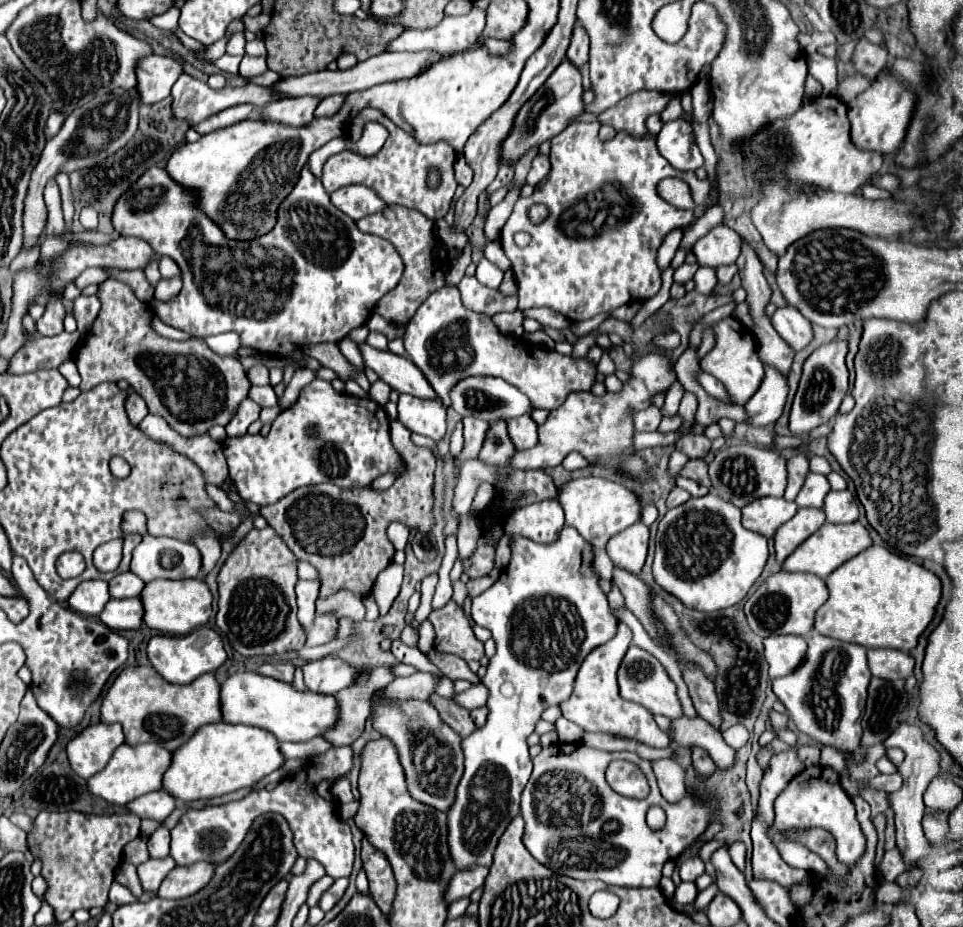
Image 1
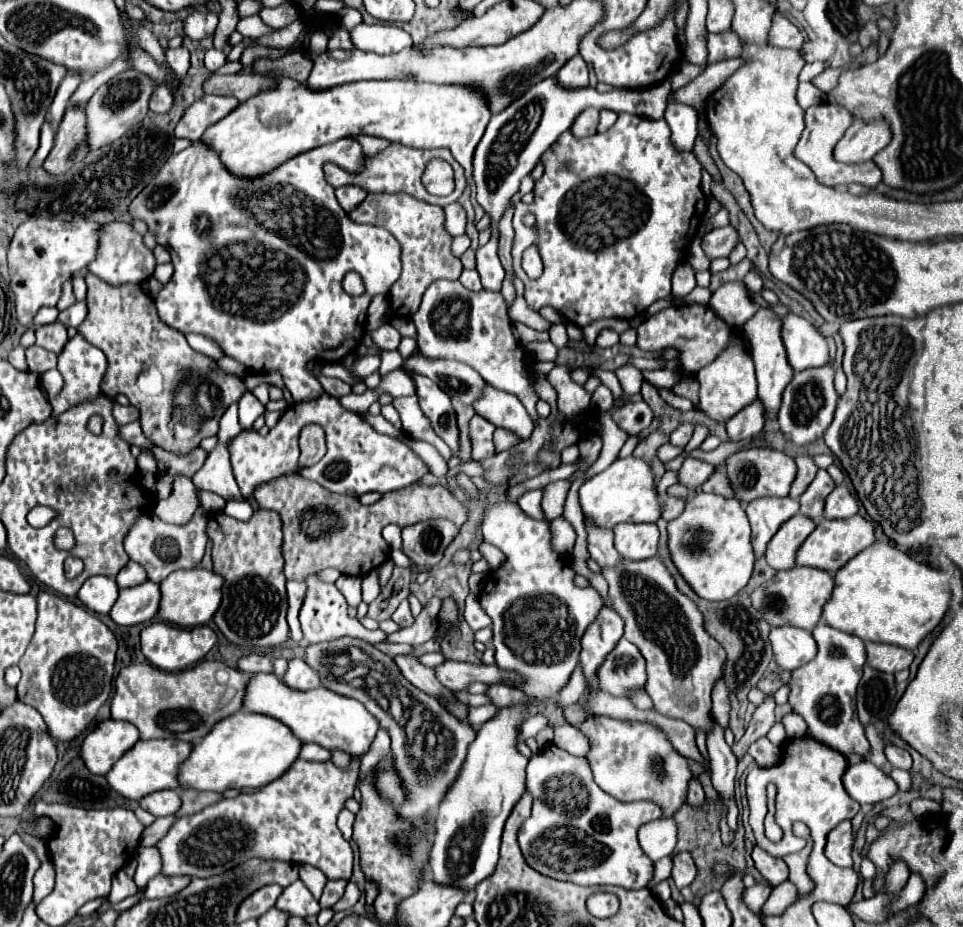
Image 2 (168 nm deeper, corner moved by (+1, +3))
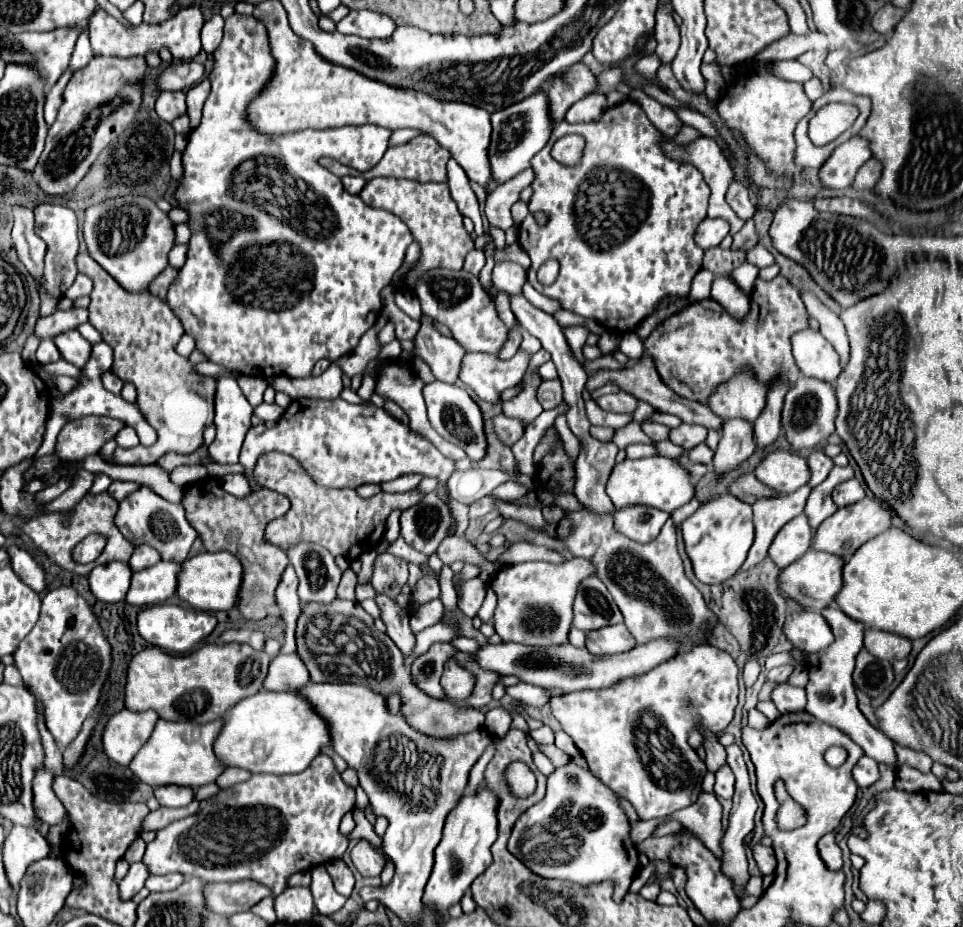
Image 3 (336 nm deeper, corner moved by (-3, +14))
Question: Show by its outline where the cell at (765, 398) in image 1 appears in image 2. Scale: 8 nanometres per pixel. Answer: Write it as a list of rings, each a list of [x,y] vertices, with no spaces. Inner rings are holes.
[[[756,399],[754,403],[750,403],[742,411],[738,411],[732,419],[726,421],[726,431],[732,441],[740,441],[740,439],[758,435],[762,431],[764,423],[766,423],[764,405],[760,403],[760,399]]]

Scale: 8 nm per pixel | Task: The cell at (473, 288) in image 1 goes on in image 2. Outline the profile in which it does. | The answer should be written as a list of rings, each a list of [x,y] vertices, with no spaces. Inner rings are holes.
[[[464,269],[458,281],[460,281],[466,289],[470,289],[470,291],[480,291],[480,277],[478,277],[478,273],[476,273],[474,269],[472,269],[472,271]]]

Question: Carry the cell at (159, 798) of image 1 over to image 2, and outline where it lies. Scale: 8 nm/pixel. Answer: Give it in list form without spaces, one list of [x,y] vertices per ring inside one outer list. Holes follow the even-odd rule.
[[[172,789],[156,791],[156,793],[140,799],[140,807],[150,811],[154,817],[172,815],[180,809],[180,795],[178,795],[178,791],[172,791]]]

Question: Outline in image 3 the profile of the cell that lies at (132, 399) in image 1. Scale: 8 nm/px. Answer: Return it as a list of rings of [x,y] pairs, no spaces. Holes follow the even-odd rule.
[[[104,372],[104,374],[102,374],[102,384],[104,384],[104,388],[106,388],[108,392],[112,392],[112,394],[120,394],[124,382],[122,382],[120,378],[116,378],[112,372]]]

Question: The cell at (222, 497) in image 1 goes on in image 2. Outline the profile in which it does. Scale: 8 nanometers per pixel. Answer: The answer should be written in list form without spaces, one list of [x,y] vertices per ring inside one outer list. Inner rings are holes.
[[[196,489],[196,491],[201,507],[203,507],[208,513],[214,513],[224,509],[226,500],[221,496],[200,489]]]

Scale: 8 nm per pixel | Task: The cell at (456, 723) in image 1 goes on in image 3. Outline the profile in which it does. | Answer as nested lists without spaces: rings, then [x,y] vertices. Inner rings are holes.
[[[376,594],[374,600],[380,608],[380,618],[386,624],[386,634],[402,650],[402,654],[410,654],[414,648],[414,634],[408,624],[408,620],[410,620],[408,612],[404,608],[400,608],[394,598],[388,598],[384,594]]]

